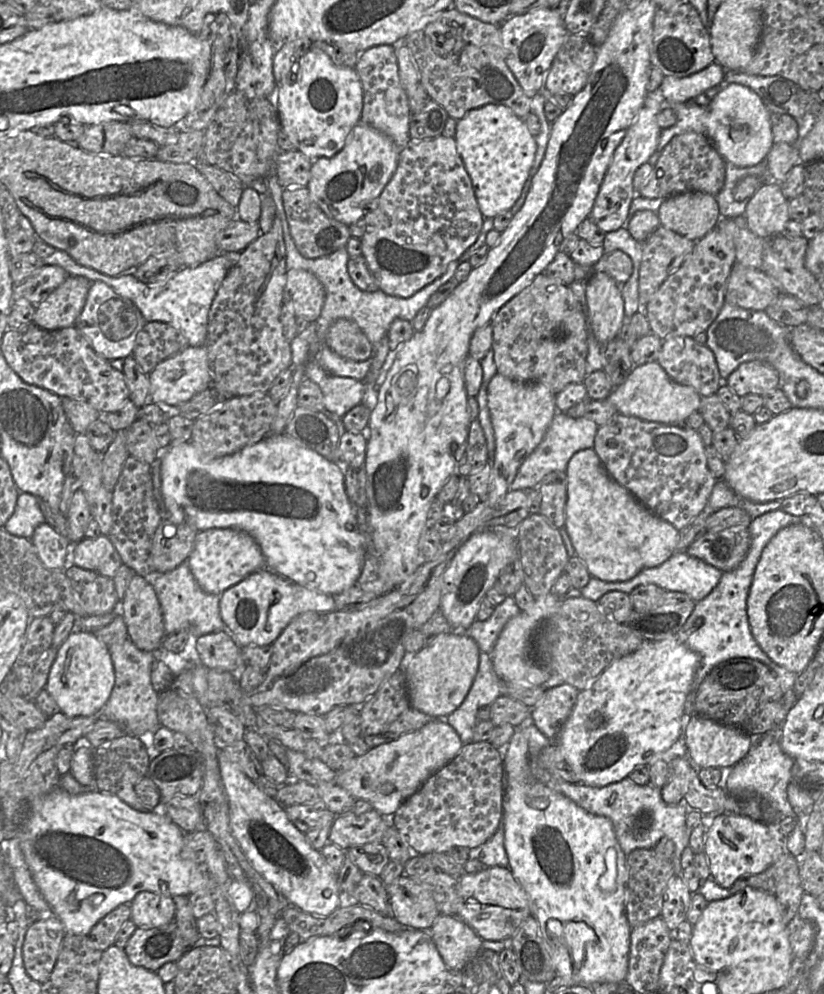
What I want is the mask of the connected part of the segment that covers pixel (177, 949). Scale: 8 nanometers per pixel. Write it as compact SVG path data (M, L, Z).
M172 922L169 925L153 929L136 929L128 940L124 951L130 963L149 971L157 972L168 962L177 962L187 951L186 942L182 938L177 925Z

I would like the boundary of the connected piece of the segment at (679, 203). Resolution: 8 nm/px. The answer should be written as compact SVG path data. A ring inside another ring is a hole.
M699 191L665 198L657 215L660 225L692 241L703 238L721 219L716 198Z

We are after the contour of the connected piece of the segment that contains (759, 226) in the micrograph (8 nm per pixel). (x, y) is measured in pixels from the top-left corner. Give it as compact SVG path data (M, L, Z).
M773 180L763 182L750 198L744 217L749 230L763 239L782 234L790 213L781 184Z

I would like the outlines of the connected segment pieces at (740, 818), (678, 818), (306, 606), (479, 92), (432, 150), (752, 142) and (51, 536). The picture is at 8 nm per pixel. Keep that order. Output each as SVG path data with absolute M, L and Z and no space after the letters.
M720 814L702 817L705 827L705 849L710 866L710 878L728 888L744 874L759 874L774 864L782 854L784 845L776 840L769 827L762 822L739 814Z
M554 777L554 780L543 783L552 790L559 792L586 811L608 818L614 827L617 840L627 855L640 848L654 848L658 841L666 836L674 843L673 867L675 875L681 875L681 856L689 846L690 832L686 826L689 805L682 799L675 805L666 804L661 797L661 789L646 784L635 784L629 778L602 787L593 787L580 783L569 783Z
M261 568L220 595L220 612L239 646L272 645L288 624L305 612L335 611L334 596L311 591L269 568Z
M450 7L427 22L421 29L406 36L404 43L412 51L420 83L427 91L429 97L446 110L448 117L459 120L471 109L479 108L486 104L505 105L512 109L520 118L531 112L531 98L526 96L505 62L499 24L485 23L460 12L454 7Z
M440 135L435 138L410 139L406 147L403 150L400 150L398 165L394 175L374 204L370 206L364 215L364 219L366 228L361 237L361 255L365 258L368 268L375 277L381 291L389 295L408 298L441 276L447 269L448 264L451 261L458 259L464 251L476 241L480 234L484 219L478 207L471 179L458 153L455 138Z
M725 83L708 109L706 136L725 161L743 168L756 166L766 159L774 144L771 113L758 94L744 85Z
M44 522L34 530L31 542L44 566L53 570L65 570L67 554L72 545L67 537Z

